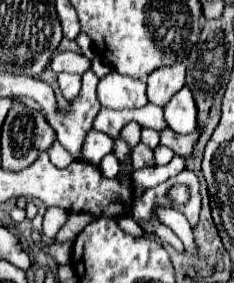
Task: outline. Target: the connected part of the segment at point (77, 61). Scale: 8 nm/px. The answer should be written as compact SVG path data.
M61 51L61 53L55 53L55 55L53 55L53 59L51 59L51 69L53 69L55 73L69 71L69 73L83 75L89 67L91 67L91 61L89 61L89 59L85 59L85 55L83 55L83 53Z

